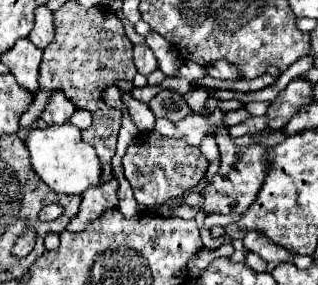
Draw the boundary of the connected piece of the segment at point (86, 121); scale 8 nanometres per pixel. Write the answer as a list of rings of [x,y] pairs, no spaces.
[[[76,109],[76,115],[72,115],[70,123],[76,125],[76,127],[80,127],[80,129],[88,129],[92,125],[92,115],[90,115],[90,111]]]

